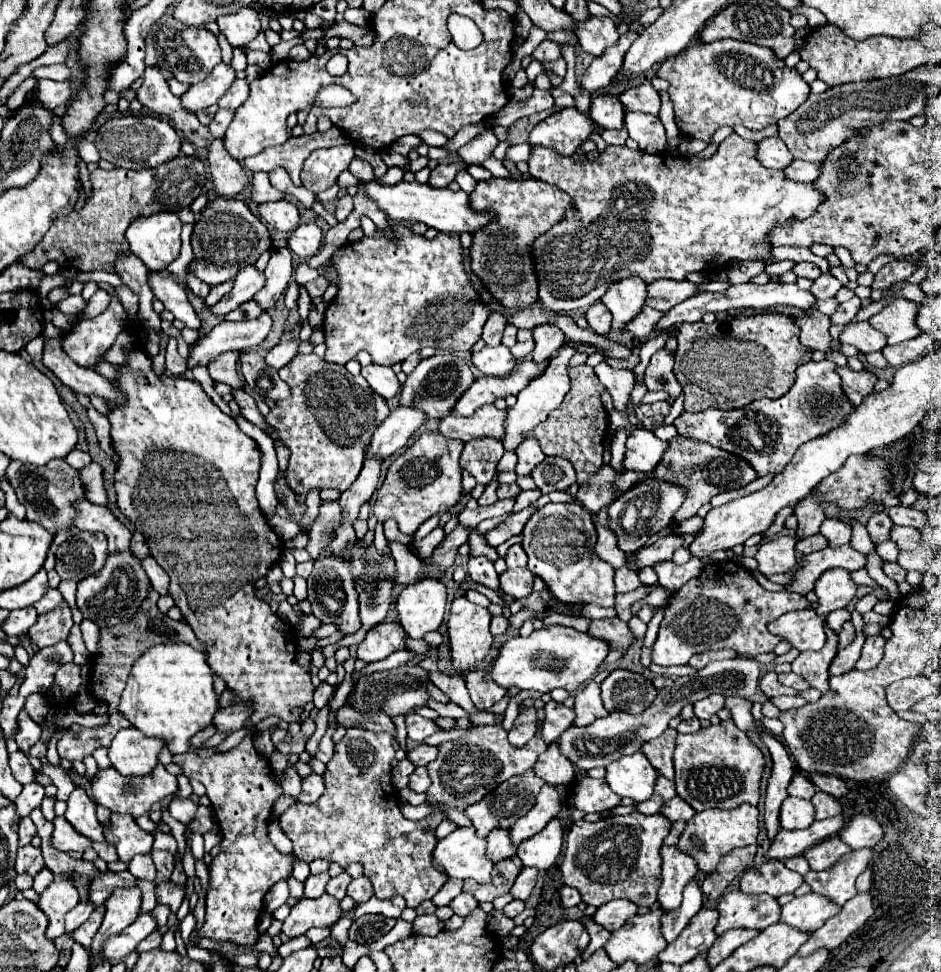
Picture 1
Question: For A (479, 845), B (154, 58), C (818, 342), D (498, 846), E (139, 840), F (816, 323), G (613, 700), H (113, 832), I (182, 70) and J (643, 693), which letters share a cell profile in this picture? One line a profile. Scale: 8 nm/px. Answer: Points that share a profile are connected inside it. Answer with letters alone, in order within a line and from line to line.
A
B I
C F
D
E H
G J

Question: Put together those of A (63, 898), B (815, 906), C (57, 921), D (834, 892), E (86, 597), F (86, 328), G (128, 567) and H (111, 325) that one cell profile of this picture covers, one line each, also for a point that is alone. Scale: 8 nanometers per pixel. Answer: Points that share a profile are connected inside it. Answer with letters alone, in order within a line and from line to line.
A C
B
D
E G
F H

